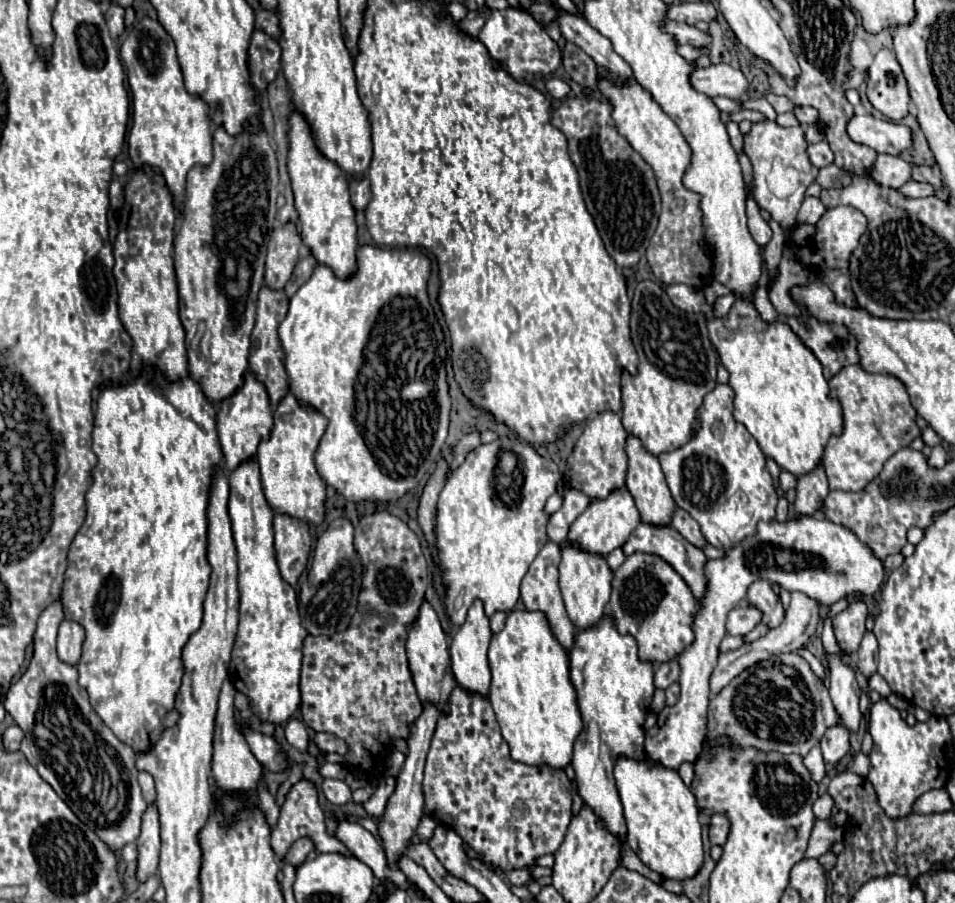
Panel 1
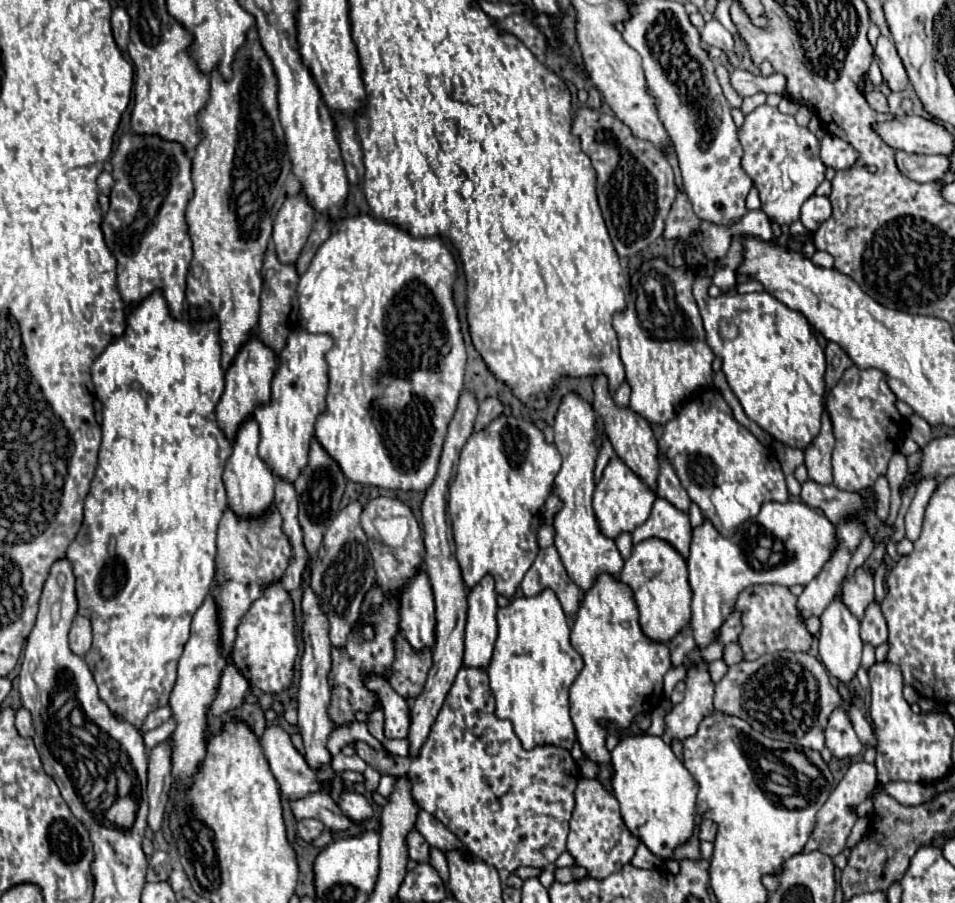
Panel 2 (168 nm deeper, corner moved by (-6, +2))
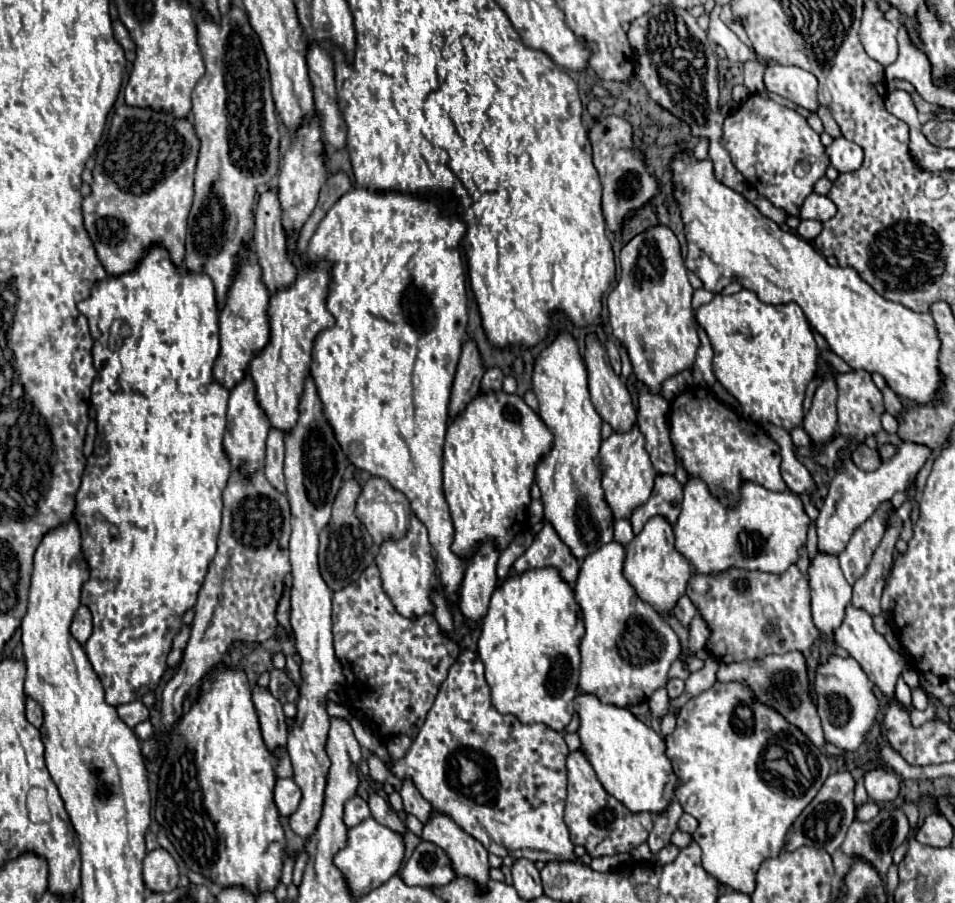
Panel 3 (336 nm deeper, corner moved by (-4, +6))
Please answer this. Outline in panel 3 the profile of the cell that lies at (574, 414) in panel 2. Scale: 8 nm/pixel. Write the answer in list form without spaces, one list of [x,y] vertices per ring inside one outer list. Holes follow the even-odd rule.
[[[561,333],[537,359],[533,371],[533,393],[541,405],[541,419],[555,437],[553,451],[537,465],[535,483],[541,489],[545,519],[553,525],[573,557],[583,561],[601,545],[613,541],[613,513],[601,489],[601,417],[595,411],[589,389],[587,369],[571,335]]]

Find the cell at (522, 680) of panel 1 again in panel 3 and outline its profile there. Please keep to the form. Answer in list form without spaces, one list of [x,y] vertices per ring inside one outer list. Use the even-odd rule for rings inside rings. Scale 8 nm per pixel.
[[[551,567],[531,569],[523,575],[507,577],[493,593],[489,613],[481,625],[477,653],[485,665],[485,677],[491,687],[493,707],[501,715],[515,715],[521,723],[543,723],[553,731],[565,731],[569,725],[577,697],[579,679],[579,637],[583,635],[583,619],[575,605],[571,587],[561,581]]]

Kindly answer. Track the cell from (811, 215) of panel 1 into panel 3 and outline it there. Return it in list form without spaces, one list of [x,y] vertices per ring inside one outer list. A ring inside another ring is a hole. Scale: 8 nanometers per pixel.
[[[811,193],[803,207],[801,207],[801,219],[817,219],[817,221],[827,221],[835,215],[835,203],[827,195]]]

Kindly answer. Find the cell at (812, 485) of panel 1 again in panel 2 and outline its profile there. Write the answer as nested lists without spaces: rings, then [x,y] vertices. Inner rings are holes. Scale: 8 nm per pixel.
[[[823,411],[821,431],[805,449],[805,467],[809,471],[809,479],[823,485],[833,483],[833,477],[831,477],[833,445],[835,445],[835,437],[833,437],[831,419],[829,419],[829,413]]]

